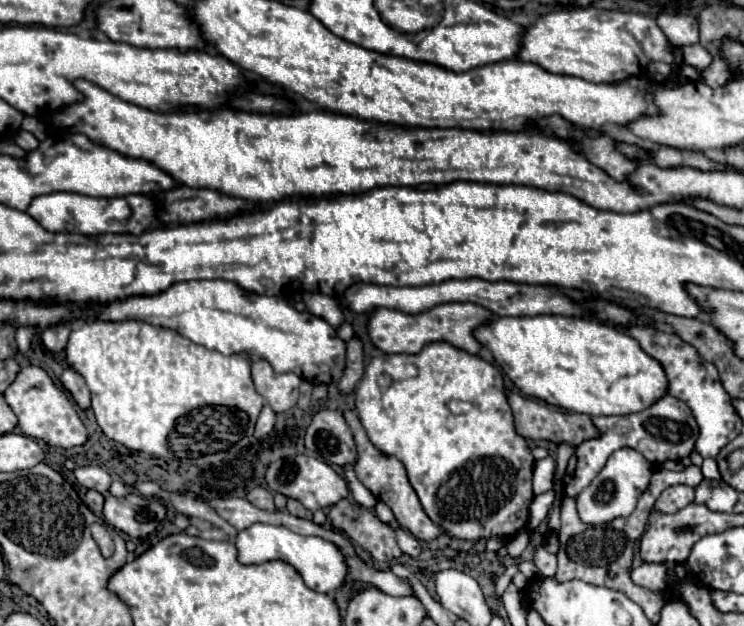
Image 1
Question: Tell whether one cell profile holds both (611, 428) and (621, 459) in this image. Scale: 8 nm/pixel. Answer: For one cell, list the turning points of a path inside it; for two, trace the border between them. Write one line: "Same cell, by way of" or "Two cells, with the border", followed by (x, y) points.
Two cells, with the border (590, 484), (604, 467), (608, 458), (616, 450), (619, 450), (619, 447), (630, 447), (641, 452), (642, 456), (650, 464), (656, 466), (656, 468)

